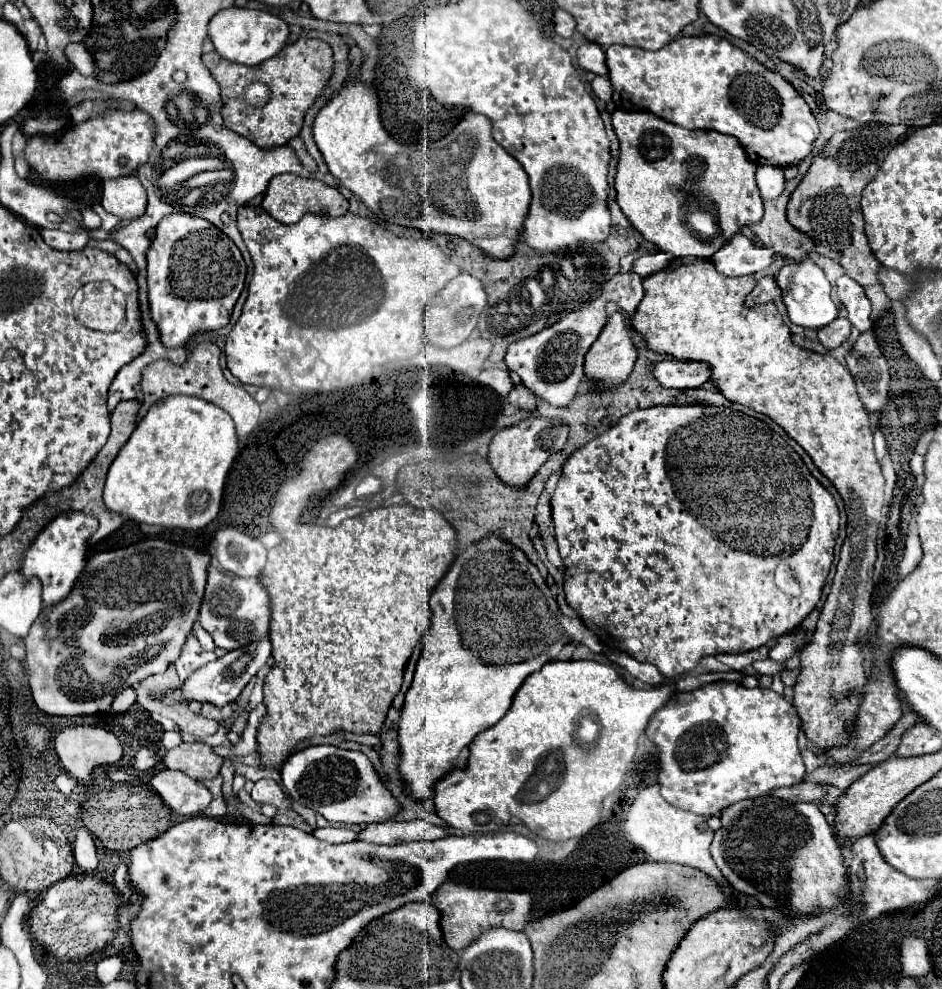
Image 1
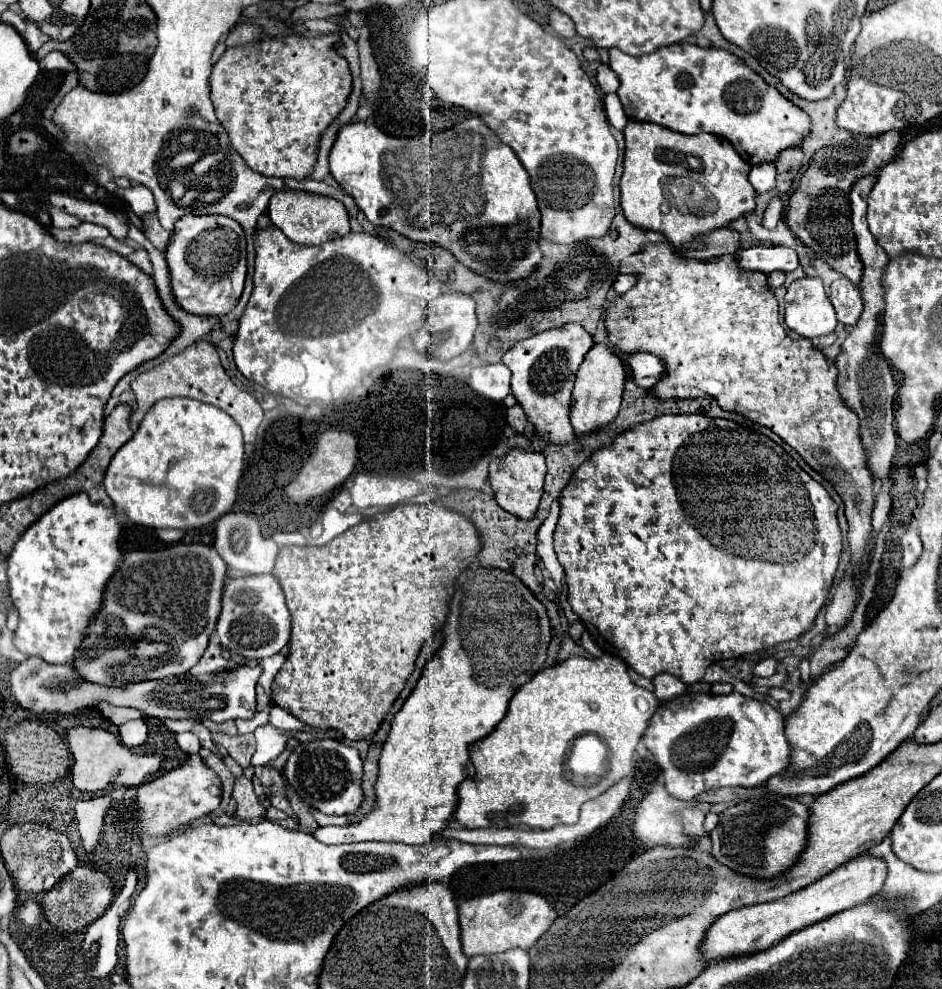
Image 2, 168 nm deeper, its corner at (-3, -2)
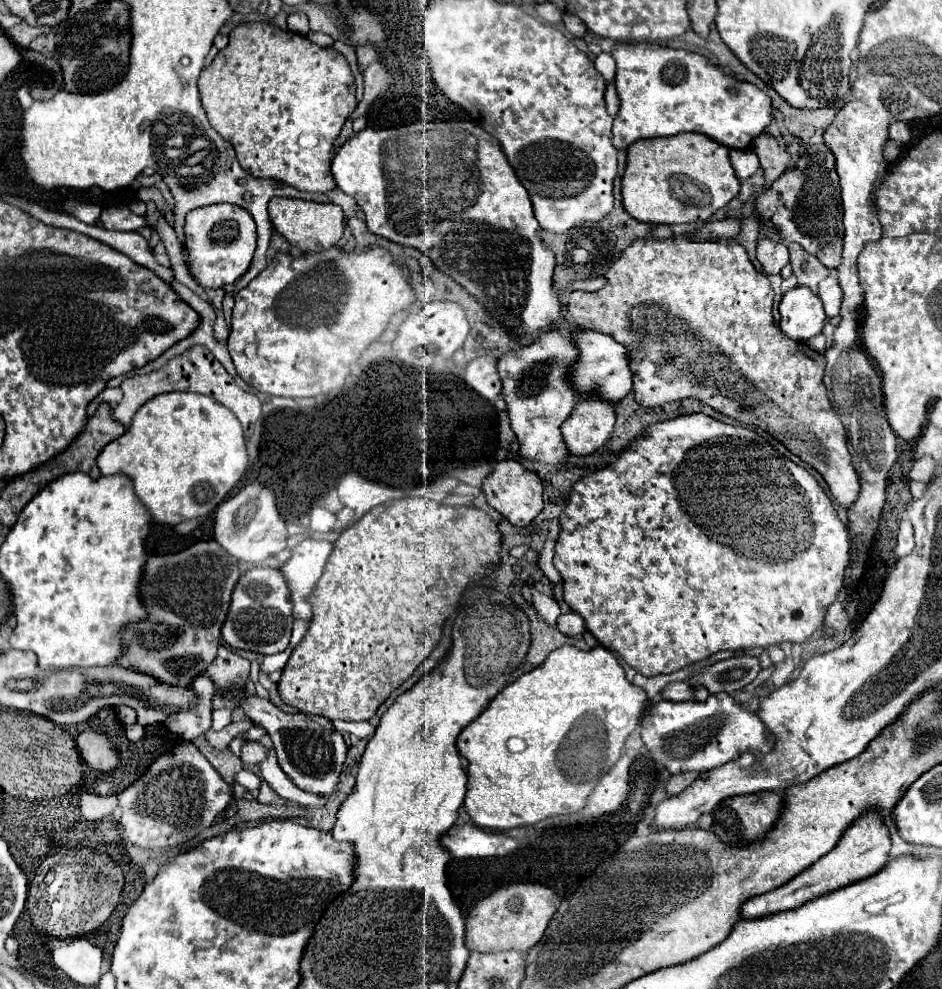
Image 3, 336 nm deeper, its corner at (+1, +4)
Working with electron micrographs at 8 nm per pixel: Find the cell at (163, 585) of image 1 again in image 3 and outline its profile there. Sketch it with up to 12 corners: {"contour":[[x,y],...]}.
{"contour":[[150,555],[124,669],[190,685],[216,657],[238,561]]}

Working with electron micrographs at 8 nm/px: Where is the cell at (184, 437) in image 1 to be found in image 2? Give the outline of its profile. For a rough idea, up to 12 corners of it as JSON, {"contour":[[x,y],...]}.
{"contour":[[172,397],[112,457],[104,487],[136,525],[230,511],[238,423]]}

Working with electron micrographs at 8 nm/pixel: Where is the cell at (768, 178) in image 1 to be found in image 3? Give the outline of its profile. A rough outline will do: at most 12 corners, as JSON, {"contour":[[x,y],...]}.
{"contour":[[752,149],[730,151],[736,175],[744,181],[760,169]]}

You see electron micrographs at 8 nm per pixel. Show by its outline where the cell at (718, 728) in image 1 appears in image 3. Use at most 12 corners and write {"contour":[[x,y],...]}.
{"contour":[[728,693],[658,701],[642,741],[672,775],[706,773],[774,737]]}

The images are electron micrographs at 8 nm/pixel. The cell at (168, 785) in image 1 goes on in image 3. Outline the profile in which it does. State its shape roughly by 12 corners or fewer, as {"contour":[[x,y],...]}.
{"contour":[[180,743],[118,795],[126,837],[168,849],[210,827],[232,787]]}

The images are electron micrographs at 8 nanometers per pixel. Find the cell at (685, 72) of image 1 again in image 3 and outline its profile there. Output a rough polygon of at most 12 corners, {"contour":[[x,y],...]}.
{"contour":[[614,45],[612,143],[748,149],[772,99],[704,55]]}

